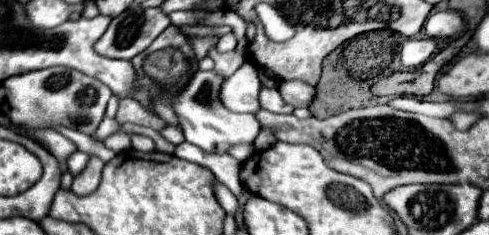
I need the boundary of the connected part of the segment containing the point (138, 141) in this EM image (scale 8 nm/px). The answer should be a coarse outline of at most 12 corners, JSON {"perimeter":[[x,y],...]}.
{"perimeter":[[128,133],[132,149],[152,151],[154,141],[150,137]]}

